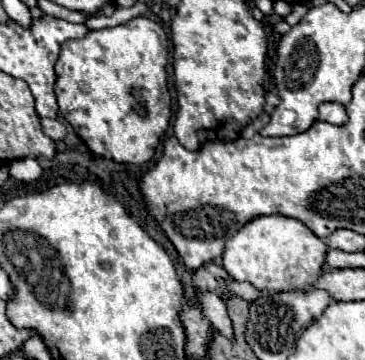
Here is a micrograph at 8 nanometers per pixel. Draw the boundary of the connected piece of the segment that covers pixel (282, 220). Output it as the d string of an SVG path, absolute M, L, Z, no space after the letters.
M259 216L225 242L223 268L235 282L249 282L261 292L307 290L321 276L327 246L299 220L287 216Z

